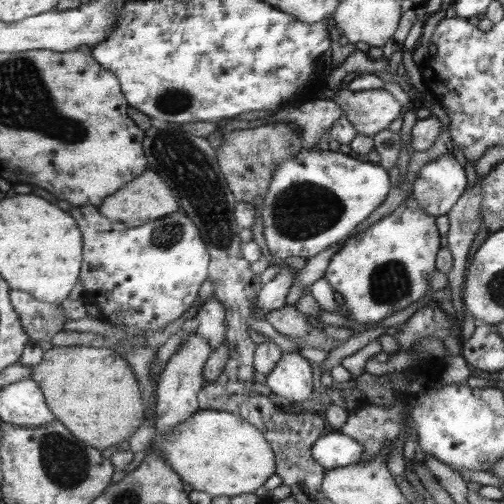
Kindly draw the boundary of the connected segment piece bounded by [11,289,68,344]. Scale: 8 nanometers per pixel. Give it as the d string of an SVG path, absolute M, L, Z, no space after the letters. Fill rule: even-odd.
M12 289L11 297L33 343L50 341L57 332L64 331L68 320L61 305L36 300L31 293L21 290Z

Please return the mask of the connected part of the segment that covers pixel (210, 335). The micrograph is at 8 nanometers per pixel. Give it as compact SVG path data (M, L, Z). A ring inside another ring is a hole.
M214 295L201 306L195 315L198 326L194 333L198 336L206 336L210 340L213 351L225 342L227 328L224 326L224 320L226 318L226 306Z

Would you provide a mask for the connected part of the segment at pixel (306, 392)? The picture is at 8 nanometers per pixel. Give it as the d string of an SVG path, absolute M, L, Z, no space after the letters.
M297 353L283 354L274 370L266 374L266 385L280 398L300 404L313 395L313 365Z

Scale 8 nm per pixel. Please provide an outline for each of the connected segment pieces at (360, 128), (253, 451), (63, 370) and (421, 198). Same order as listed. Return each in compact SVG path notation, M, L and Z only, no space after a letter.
M342 89L332 99L357 134L374 137L400 116L402 104L385 89L354 92Z
M199 409L194 416L171 432L157 432L146 455L150 451L160 453L194 490L207 492L211 497L254 493L274 474L276 468L275 454L261 430L235 414L217 410Z
M54 346L45 351L40 364L32 367L31 378L38 382L43 395L48 396L48 404L52 404L56 420L68 424L71 432L81 441L100 451L130 439L134 430L146 419L148 404L142 400L138 380L130 364L114 349Z
M440 155L420 168L411 196L430 216L442 216L459 202L466 190L466 172L452 155Z

